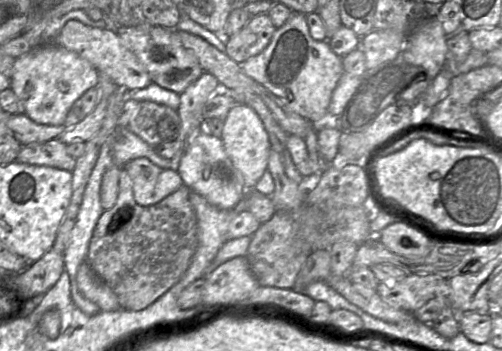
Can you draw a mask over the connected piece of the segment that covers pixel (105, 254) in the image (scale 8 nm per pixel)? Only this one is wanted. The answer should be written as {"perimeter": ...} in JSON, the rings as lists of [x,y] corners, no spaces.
{"perimeter":[[[123,167],[115,205],[99,218],[89,243],[87,262],[96,276],[116,294],[120,308],[141,311],[177,284],[190,266],[198,246],[197,218],[190,202],[191,190],[183,184],[178,190],[152,206],[139,205],[133,194],[132,180]]]}

